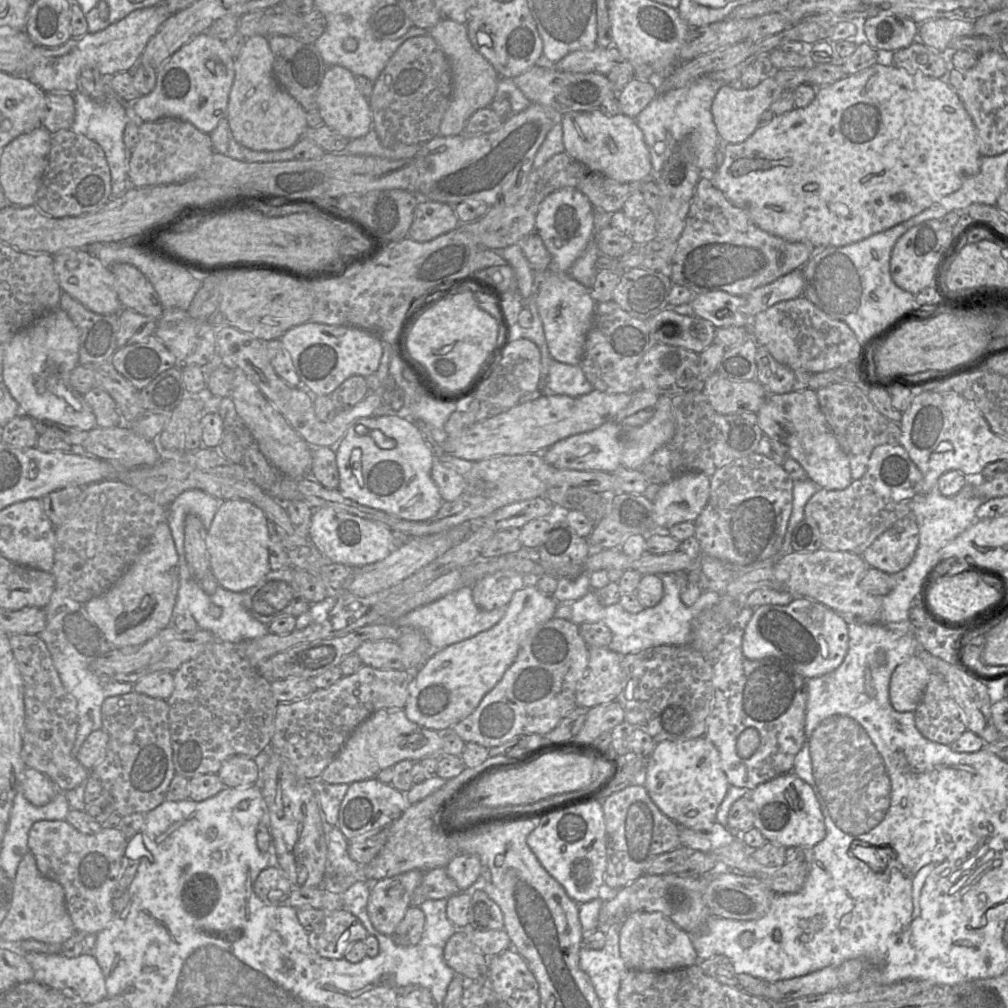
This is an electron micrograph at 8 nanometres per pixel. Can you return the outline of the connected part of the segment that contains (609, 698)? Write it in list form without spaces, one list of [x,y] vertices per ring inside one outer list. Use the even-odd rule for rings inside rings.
[[[589,647],[588,668],[577,684],[576,704],[581,708],[592,708],[615,701],[623,688],[622,656],[608,647]]]

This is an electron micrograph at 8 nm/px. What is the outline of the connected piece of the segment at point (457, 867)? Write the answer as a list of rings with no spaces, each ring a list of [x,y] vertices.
[[[458,854],[446,866],[446,872],[456,882],[460,892],[470,892],[480,886],[481,862],[476,854]]]

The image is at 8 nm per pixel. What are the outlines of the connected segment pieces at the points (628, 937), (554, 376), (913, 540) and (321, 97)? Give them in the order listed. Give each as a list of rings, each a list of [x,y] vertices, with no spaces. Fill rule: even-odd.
[[[638,911],[630,914],[621,925],[619,947],[627,969],[670,971],[699,962],[691,936],[660,912]]]
[[[552,359],[549,374],[541,386],[542,394],[578,397],[594,390],[580,365],[570,365]]]
[[[910,512],[879,535],[862,553],[862,557],[868,567],[895,574],[910,564],[918,544],[919,527]]]
[[[342,66],[326,68],[317,94],[317,111],[325,125],[349,140],[365,136],[373,128],[369,101],[360,92],[356,77]]]

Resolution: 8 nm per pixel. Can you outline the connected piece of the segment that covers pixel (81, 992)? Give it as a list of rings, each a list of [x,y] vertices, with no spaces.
[[[25,953],[25,958],[34,971],[33,980],[53,988],[63,995],[84,1005],[92,1005],[108,997],[103,972],[94,956],[81,954],[67,958],[62,954]]]

